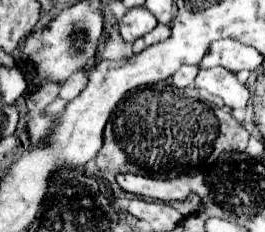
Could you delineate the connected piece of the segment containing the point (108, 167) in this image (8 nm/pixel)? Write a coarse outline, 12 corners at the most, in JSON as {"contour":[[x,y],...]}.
{"contour":[[162,80],[126,92],[96,156],[120,172],[176,178],[248,132]]}

